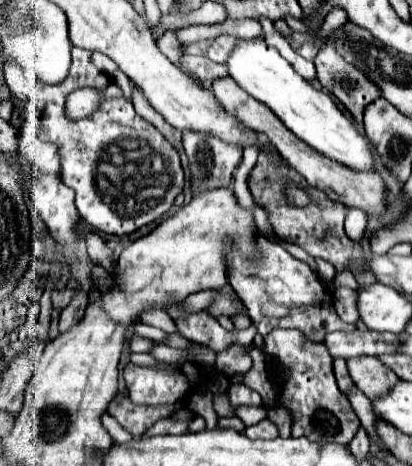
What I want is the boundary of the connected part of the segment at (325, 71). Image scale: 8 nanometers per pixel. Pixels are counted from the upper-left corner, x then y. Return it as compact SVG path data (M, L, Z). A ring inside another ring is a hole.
M333 38L325 40L323 50L319 50L315 58L315 68L321 86L329 90L351 112L355 124L361 126L367 104L381 98L377 84L339 56Z

